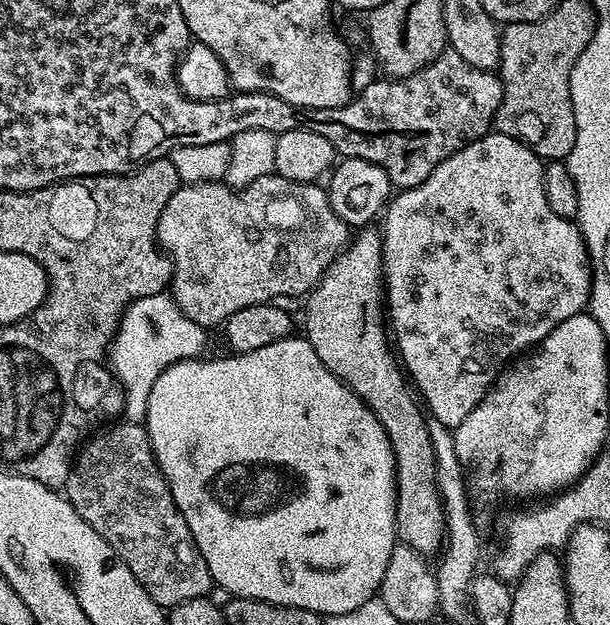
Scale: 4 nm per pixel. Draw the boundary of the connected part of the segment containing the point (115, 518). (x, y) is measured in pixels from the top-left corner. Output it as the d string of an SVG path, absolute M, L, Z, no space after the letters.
M127 420L121 423L110 430L95 433L83 443L68 474L65 498L84 522L90 524L114 548L115 554L159 606L171 608L186 600L211 595L214 583L210 568L206 568L206 560L192 539L189 525L174 504L168 482L153 456L147 429L141 423Z

